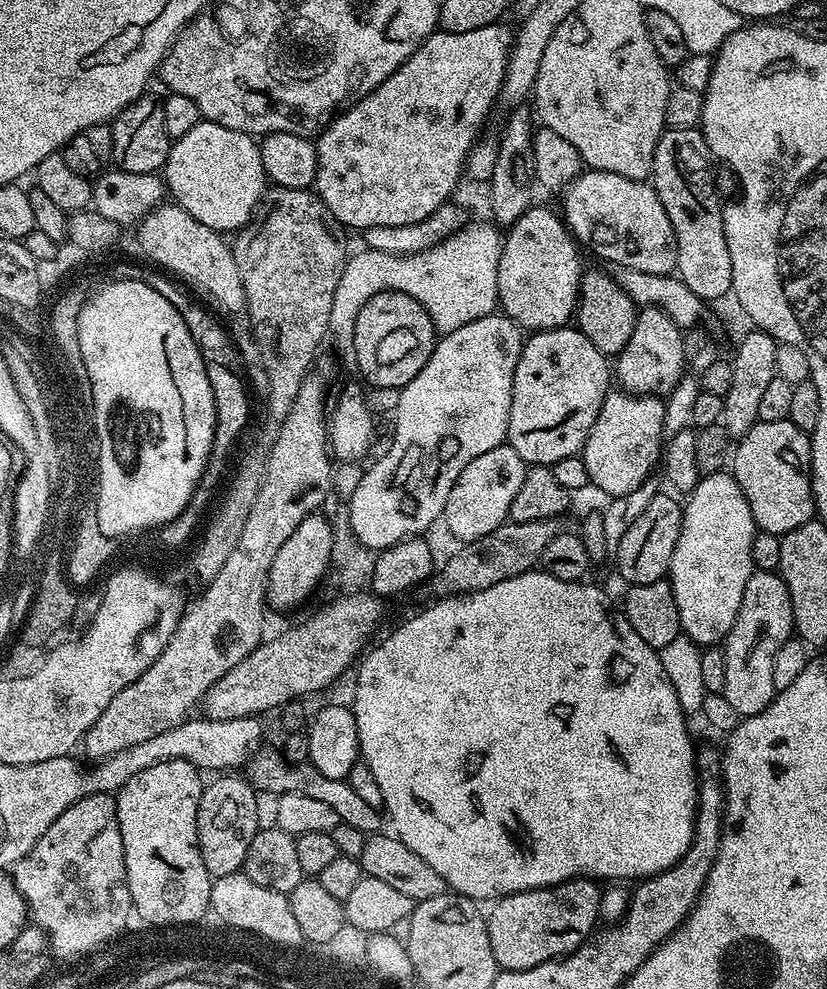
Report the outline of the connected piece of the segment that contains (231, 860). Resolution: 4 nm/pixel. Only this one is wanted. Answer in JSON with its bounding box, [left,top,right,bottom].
[198,774,262,876]

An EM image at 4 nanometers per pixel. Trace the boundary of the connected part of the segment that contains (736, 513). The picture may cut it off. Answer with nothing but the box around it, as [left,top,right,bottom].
[667,471,758,646]

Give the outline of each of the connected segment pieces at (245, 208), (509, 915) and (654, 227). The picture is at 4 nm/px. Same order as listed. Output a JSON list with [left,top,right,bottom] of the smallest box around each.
[[162,119,266,234],[486,878,600,972],[562,170,678,276]]

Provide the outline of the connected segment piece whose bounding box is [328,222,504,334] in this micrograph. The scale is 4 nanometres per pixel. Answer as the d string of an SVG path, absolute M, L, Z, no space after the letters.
M468 222L463 228L447 236L446 239L435 244L433 248L427 248L421 252L415 252L409 256L398 254L386 254L382 250L361 247L361 252L353 251L348 257L346 266L342 270L342 279L338 282L338 290L334 290L334 307L330 310L329 329L341 328L344 334L350 334L354 330L354 322L358 318L358 310L374 294L379 292L401 292L410 294L432 319L437 333L443 334L458 330L458 326L466 326L478 318L486 318L493 315L498 308L498 262L502 258L502 246L504 236L501 229L495 223L473 224Z

